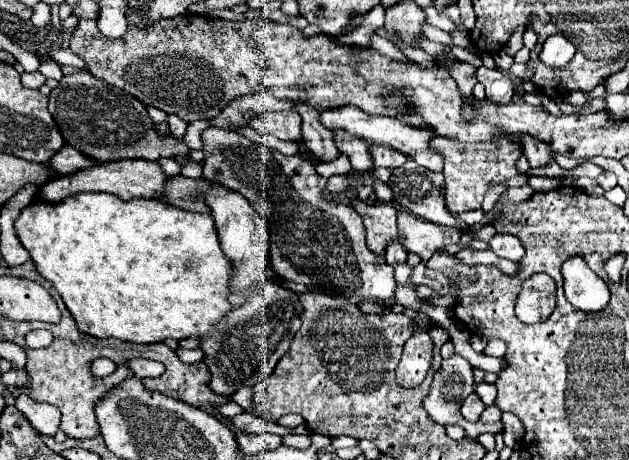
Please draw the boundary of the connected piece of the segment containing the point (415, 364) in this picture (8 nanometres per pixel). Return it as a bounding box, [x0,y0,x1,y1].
[395,313,433,389]

